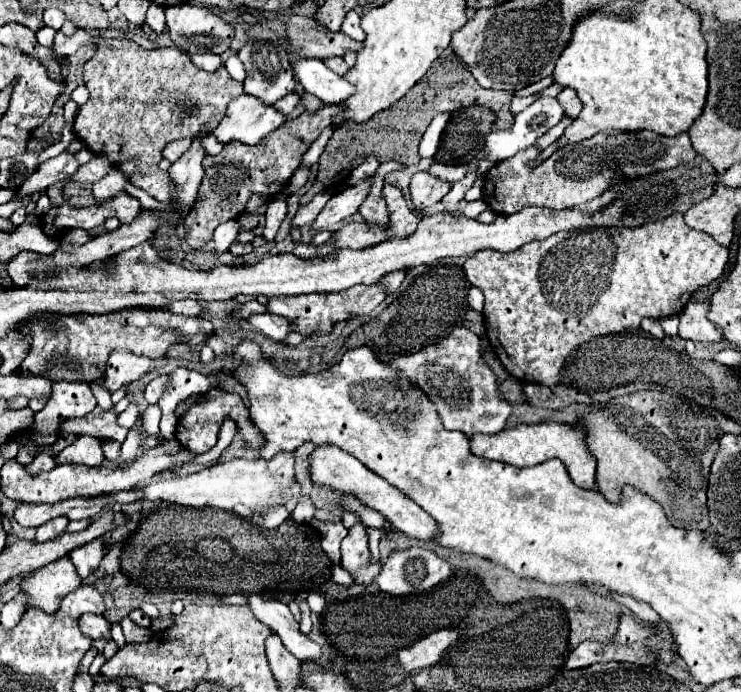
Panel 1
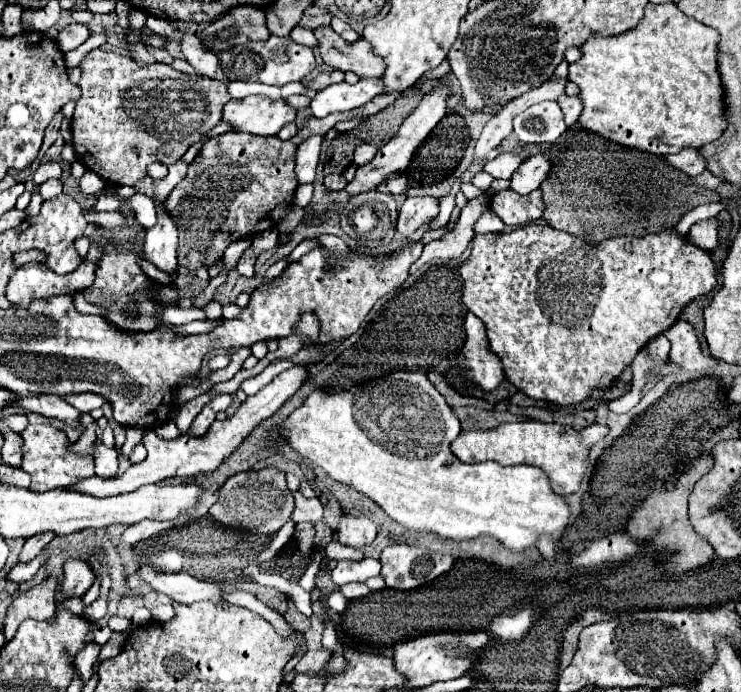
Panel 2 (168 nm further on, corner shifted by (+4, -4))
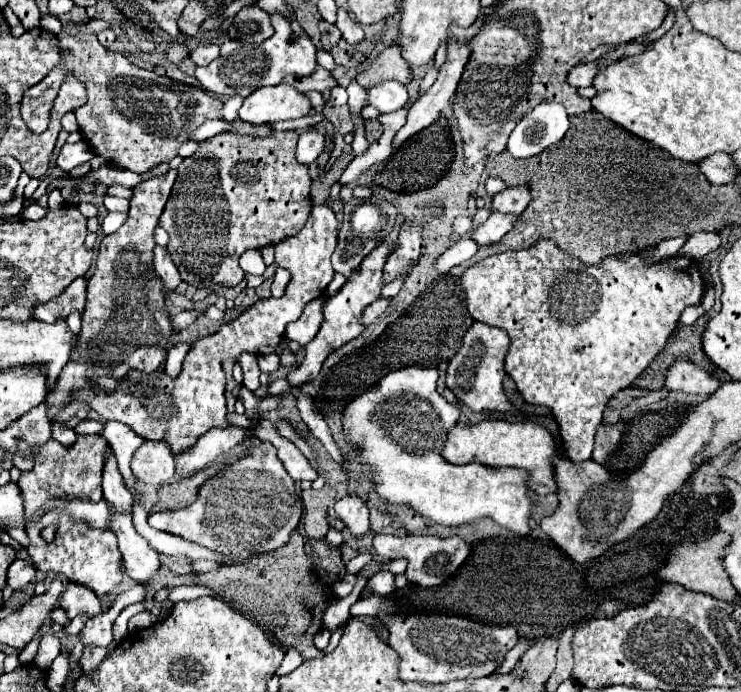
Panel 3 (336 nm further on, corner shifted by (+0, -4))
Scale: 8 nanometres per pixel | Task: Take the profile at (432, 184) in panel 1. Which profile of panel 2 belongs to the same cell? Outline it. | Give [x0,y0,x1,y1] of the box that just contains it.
[397,198,439,238]

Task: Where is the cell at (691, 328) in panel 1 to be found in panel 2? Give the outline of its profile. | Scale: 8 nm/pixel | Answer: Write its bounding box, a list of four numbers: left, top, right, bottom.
[665,320,717,374]

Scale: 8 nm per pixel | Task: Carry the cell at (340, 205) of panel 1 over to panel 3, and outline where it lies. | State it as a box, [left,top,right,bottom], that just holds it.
[393,38,469,152]

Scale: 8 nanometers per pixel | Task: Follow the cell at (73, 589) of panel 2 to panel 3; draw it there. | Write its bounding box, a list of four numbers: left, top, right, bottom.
[59,582,101,618]

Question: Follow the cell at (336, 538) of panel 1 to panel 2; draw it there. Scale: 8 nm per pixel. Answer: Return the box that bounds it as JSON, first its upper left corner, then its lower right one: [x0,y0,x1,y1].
[291,492,323,524]

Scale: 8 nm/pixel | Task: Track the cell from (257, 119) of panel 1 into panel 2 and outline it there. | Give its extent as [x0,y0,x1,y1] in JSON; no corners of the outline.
[223,96,297,136]

